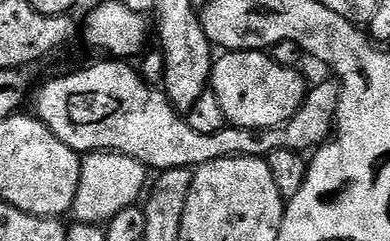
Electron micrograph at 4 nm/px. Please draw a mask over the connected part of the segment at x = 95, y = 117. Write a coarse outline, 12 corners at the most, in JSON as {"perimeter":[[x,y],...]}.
{"perimeter":[[125,61],[53,79],[36,118],[78,153],[160,173],[309,153],[335,131],[336,82],[282,127],[195,133]]}

